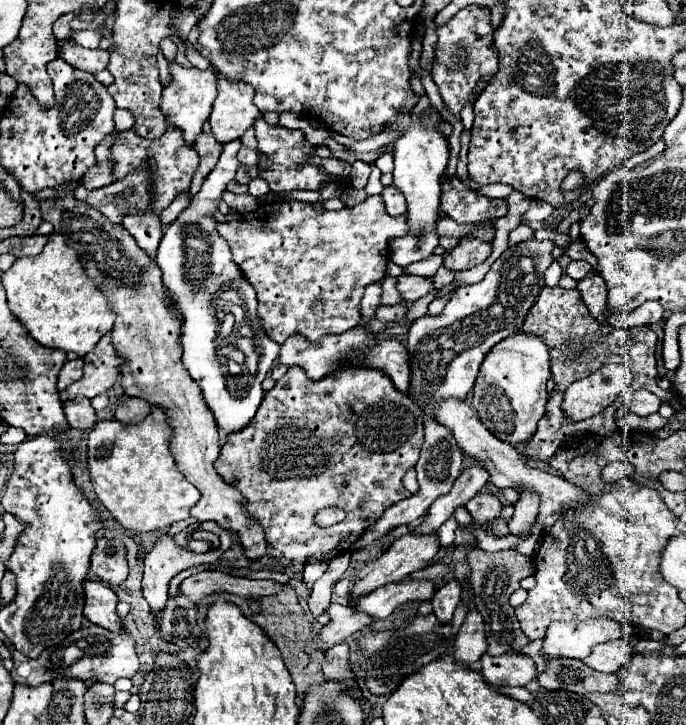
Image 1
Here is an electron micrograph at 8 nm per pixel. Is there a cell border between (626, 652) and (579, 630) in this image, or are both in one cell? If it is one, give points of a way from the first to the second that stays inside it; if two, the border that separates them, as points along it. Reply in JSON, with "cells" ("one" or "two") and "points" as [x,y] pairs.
{"cells":"two","points":[[582,660],[590,655],[591,650],[596,645],[626,638]]}

